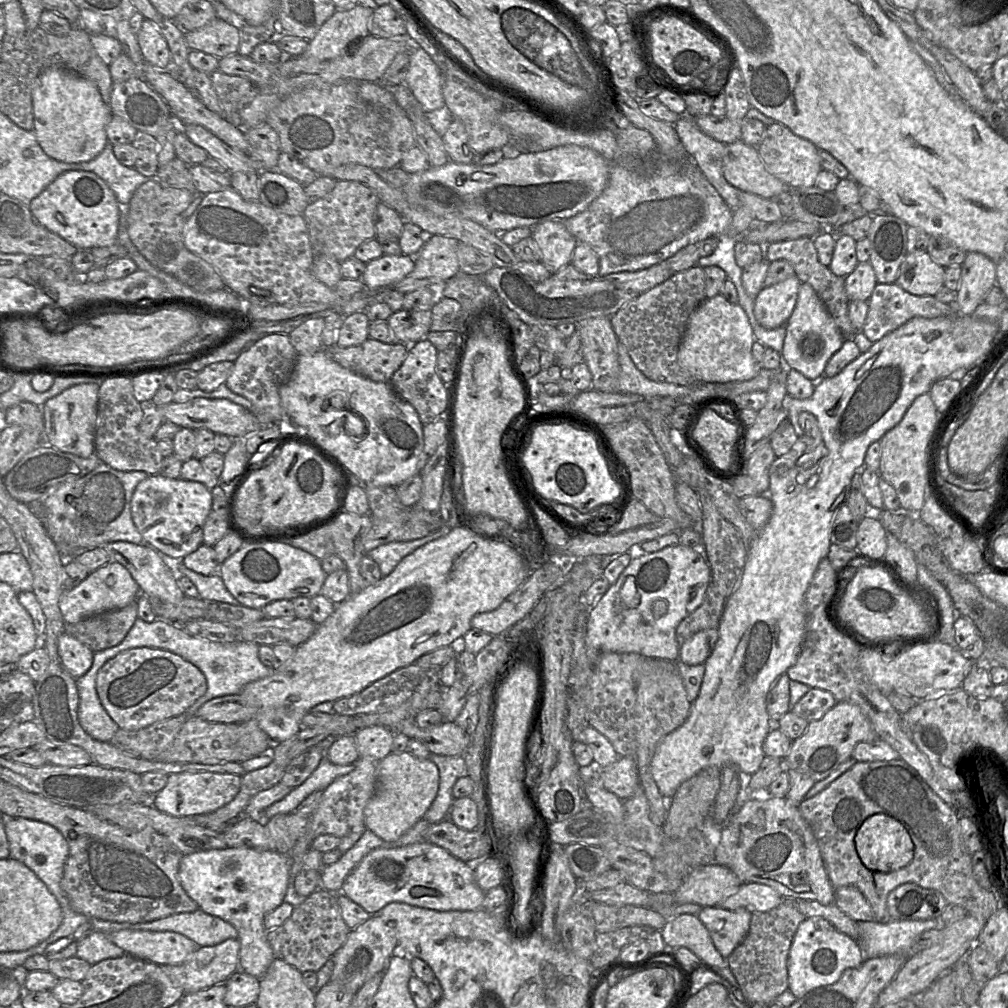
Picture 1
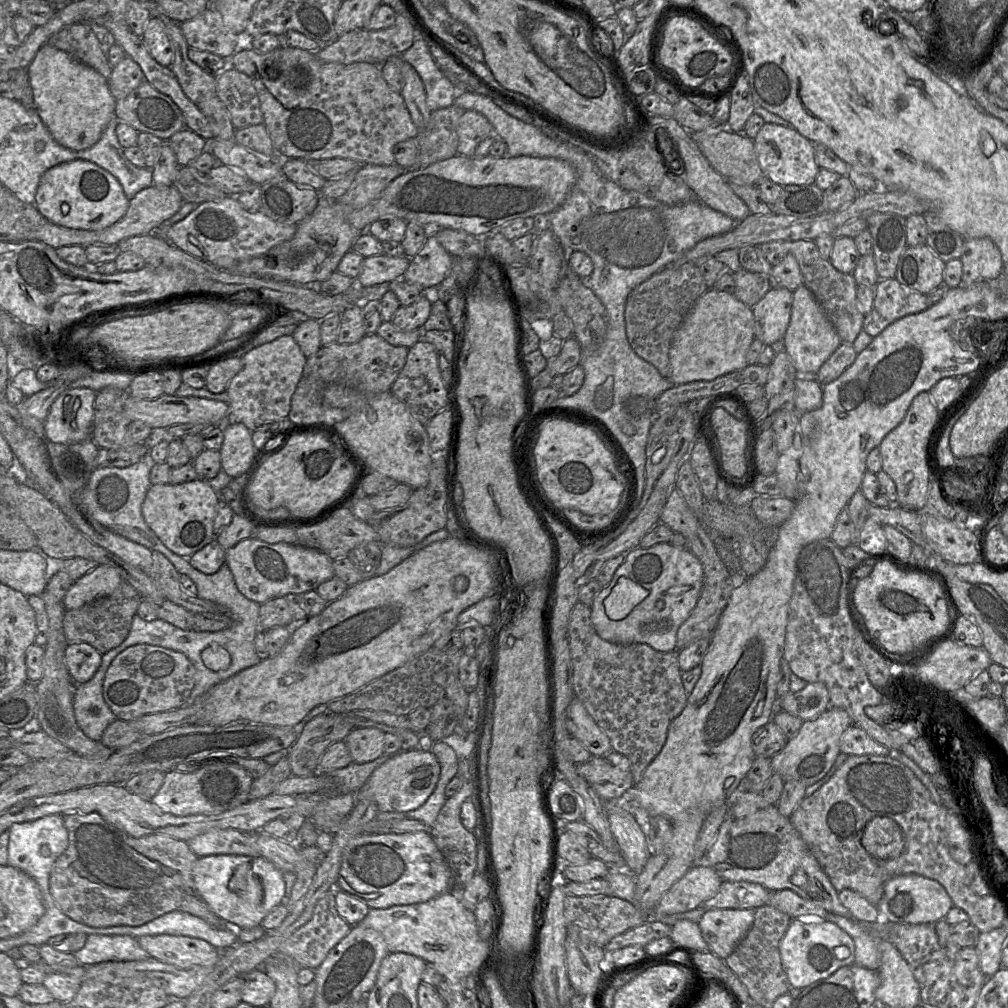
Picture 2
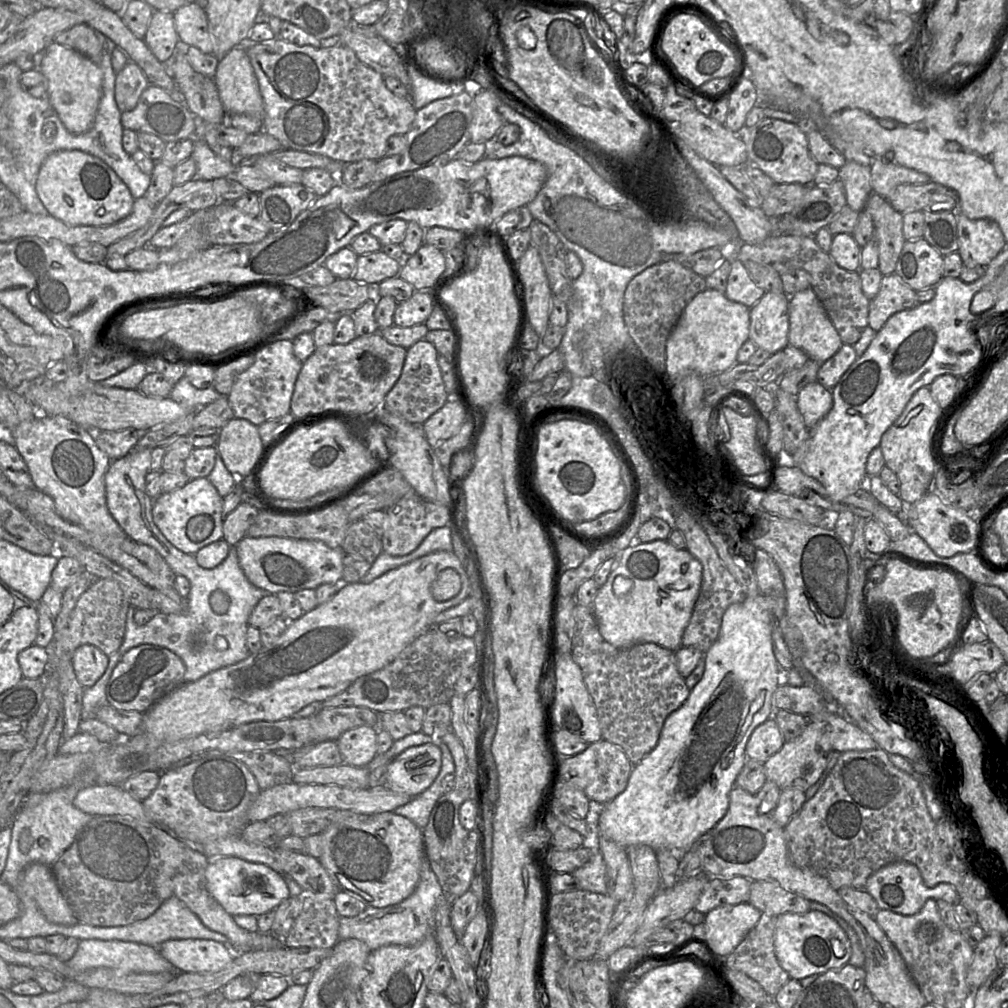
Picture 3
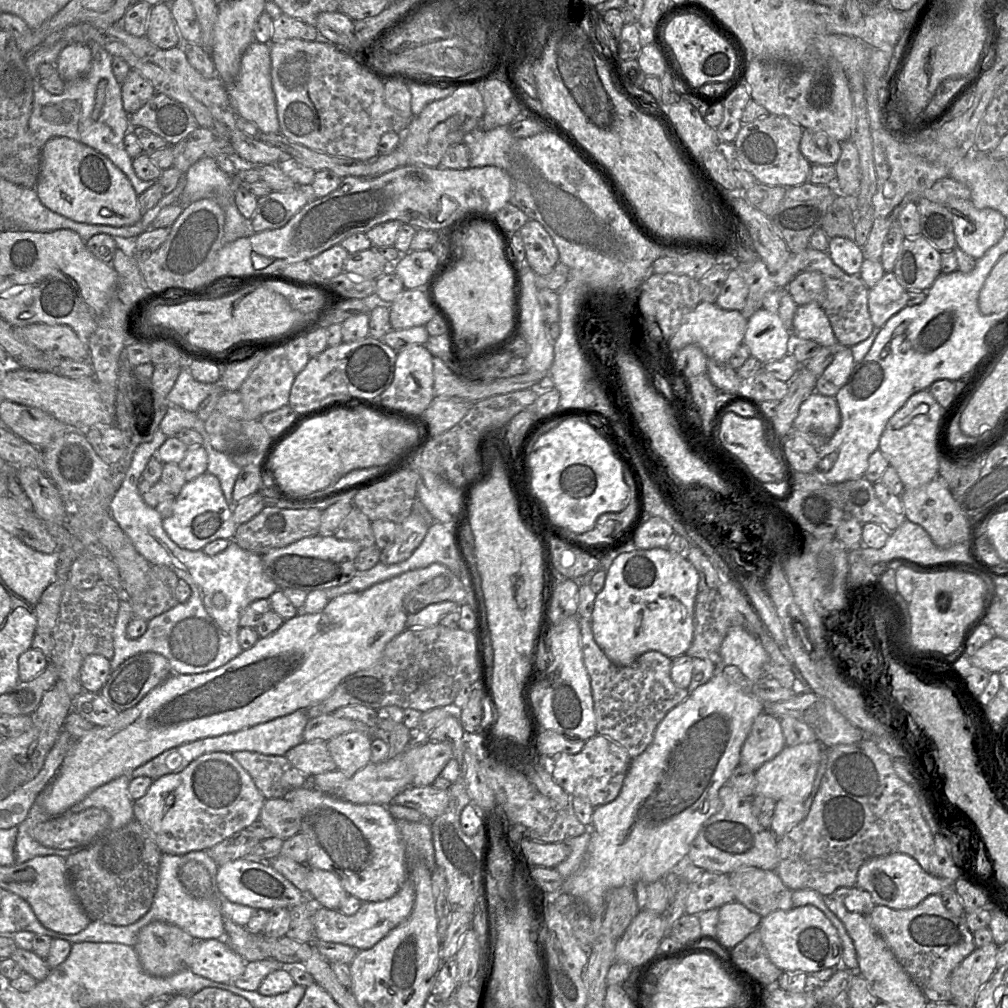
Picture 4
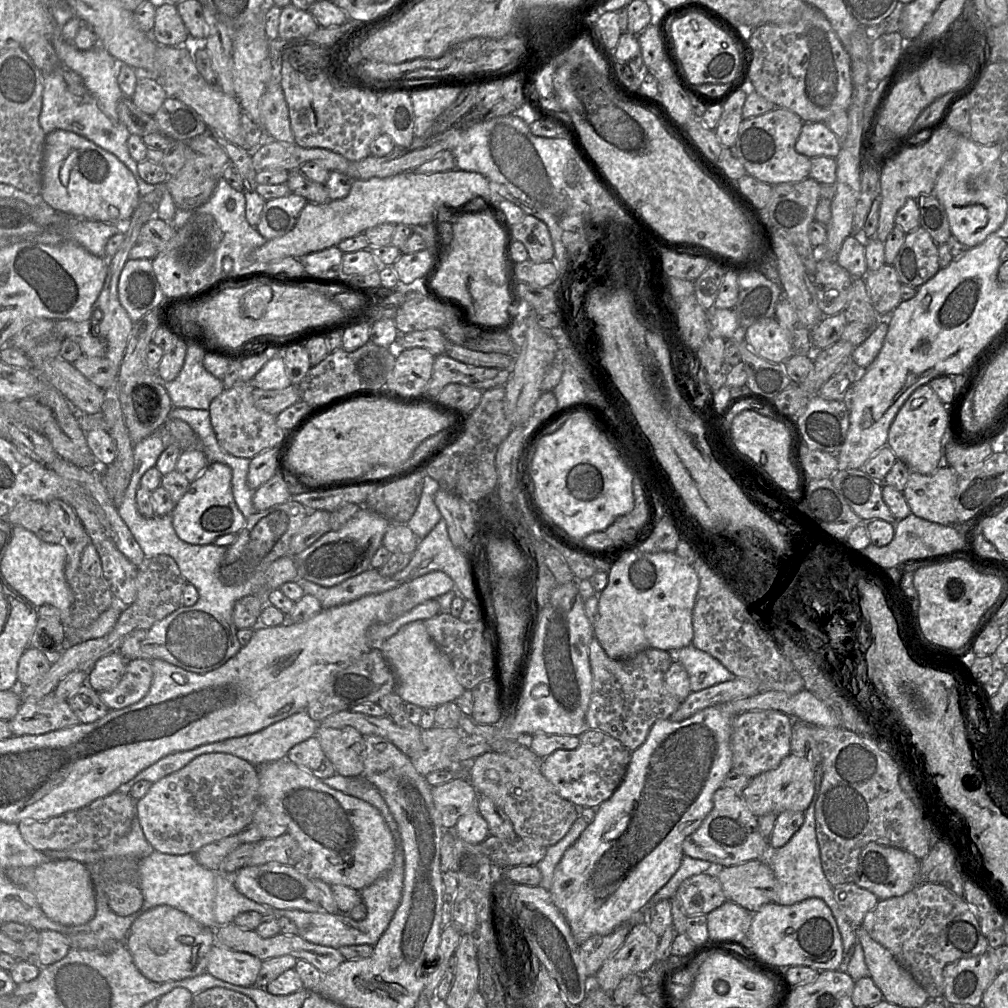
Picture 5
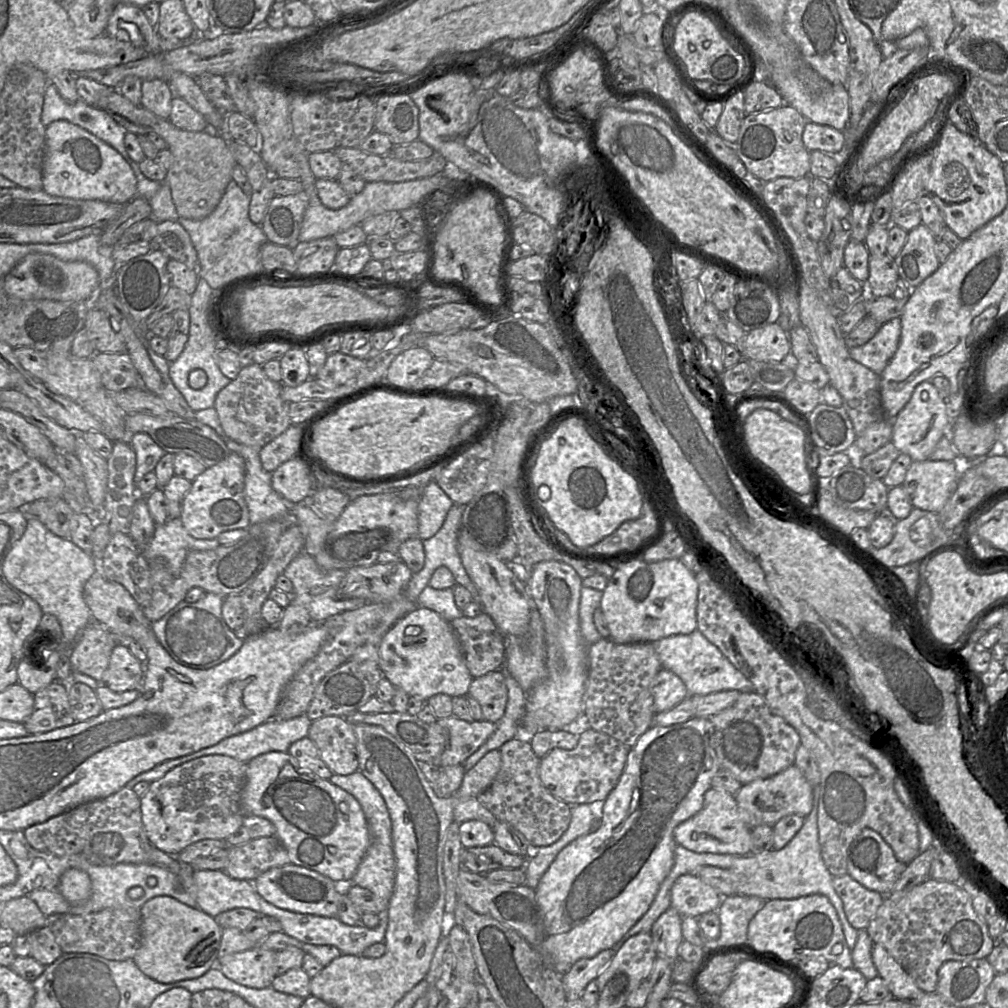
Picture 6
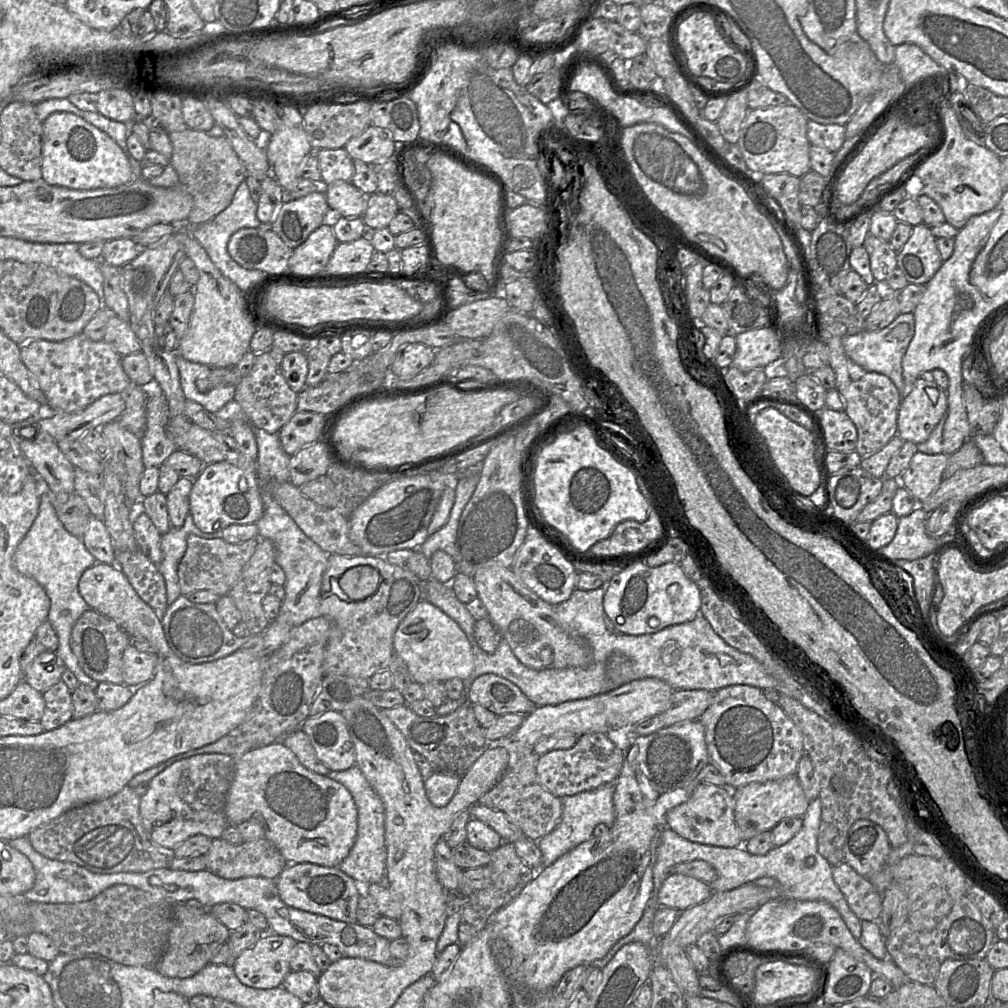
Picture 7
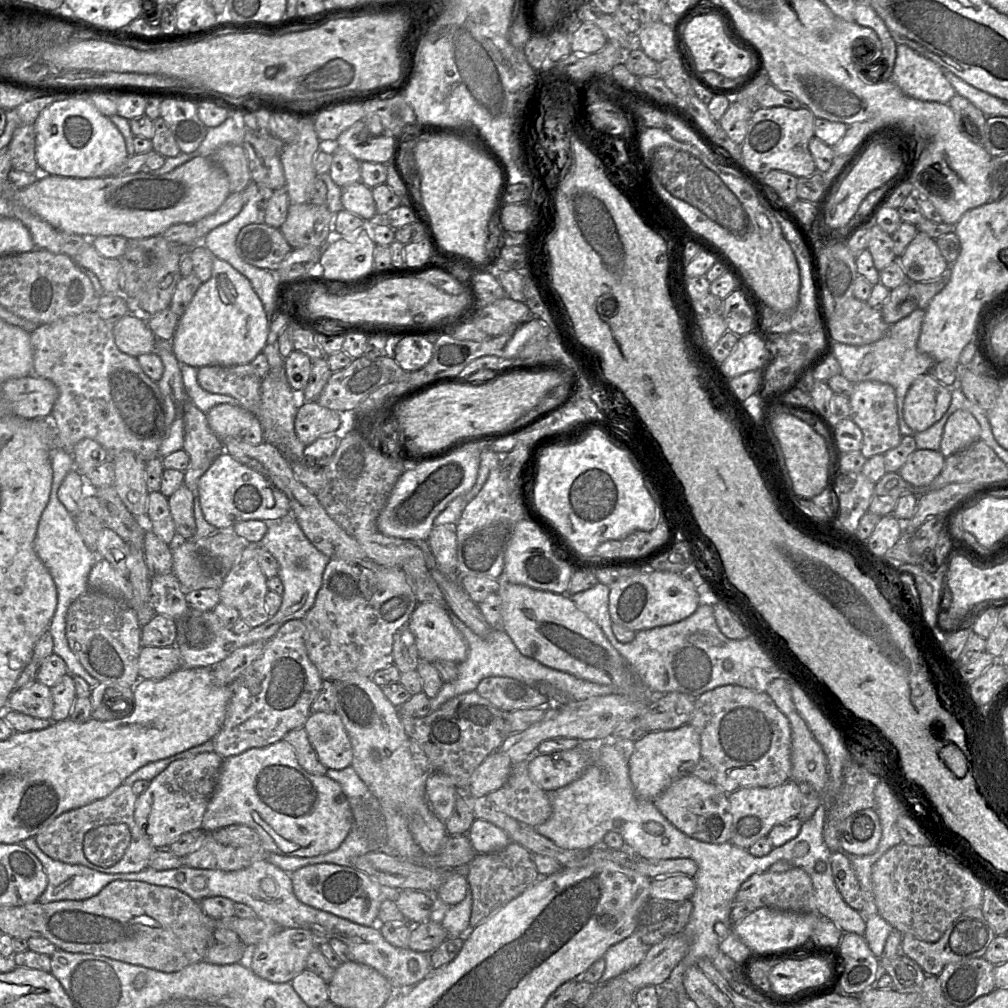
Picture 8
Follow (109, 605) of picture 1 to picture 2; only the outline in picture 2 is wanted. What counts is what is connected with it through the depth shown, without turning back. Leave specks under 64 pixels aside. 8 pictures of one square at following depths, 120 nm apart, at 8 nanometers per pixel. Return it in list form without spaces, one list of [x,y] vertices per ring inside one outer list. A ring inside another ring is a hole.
[[[98,565],[77,579],[65,594],[65,610],[73,610],[102,597],[113,594],[123,582],[119,570],[111,565]]]

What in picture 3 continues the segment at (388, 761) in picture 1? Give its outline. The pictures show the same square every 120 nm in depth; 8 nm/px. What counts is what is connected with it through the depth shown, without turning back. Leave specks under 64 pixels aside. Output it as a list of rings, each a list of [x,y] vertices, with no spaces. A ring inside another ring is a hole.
[[[436,743],[410,747],[388,764],[385,786],[394,792],[417,797],[435,781],[441,764],[442,753]]]

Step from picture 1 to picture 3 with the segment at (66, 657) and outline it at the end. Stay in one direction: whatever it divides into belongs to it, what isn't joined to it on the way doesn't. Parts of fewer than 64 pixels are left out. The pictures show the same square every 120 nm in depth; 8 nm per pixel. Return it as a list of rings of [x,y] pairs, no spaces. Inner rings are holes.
[[[84,644],[74,651],[71,662],[78,682],[83,688],[88,688],[104,674],[108,656],[97,647]]]

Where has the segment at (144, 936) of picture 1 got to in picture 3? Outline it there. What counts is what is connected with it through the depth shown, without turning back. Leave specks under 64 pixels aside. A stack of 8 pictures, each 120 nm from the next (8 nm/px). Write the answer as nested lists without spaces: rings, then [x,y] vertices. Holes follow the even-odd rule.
[[[207,939],[167,940],[158,951],[180,973],[214,973],[225,968],[234,958],[228,944]]]

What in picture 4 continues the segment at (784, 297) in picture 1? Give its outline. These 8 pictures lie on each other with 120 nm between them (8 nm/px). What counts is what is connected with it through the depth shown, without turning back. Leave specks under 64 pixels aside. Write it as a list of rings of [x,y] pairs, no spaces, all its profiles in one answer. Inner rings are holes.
[[[761,308],[748,319],[743,342],[751,356],[766,364],[790,352],[793,336],[776,314]]]

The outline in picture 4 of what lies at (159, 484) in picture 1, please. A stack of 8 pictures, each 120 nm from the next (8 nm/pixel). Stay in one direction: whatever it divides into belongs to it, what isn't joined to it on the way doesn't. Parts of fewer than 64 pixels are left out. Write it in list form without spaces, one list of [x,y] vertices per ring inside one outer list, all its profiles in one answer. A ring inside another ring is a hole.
[[[207,471],[187,481],[170,503],[158,503],[156,510],[160,513],[163,528],[170,539],[180,548],[191,551],[202,550],[216,539],[233,539],[238,526],[219,479]]]

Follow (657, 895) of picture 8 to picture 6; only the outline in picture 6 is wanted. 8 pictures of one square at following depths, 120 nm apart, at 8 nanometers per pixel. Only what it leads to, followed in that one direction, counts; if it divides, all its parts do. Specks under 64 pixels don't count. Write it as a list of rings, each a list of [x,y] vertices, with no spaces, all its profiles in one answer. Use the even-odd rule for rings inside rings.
[[[696,873],[679,876],[670,891],[670,906],[681,916],[698,917],[716,911],[722,896]]]

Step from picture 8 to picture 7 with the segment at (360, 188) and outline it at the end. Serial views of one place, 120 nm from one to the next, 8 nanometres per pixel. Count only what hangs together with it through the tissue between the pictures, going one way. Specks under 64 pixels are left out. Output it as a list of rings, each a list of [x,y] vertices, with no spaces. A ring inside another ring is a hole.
[[[334,182],[323,188],[328,207],[338,211],[342,217],[362,217],[367,209],[367,195],[361,192],[351,182]]]

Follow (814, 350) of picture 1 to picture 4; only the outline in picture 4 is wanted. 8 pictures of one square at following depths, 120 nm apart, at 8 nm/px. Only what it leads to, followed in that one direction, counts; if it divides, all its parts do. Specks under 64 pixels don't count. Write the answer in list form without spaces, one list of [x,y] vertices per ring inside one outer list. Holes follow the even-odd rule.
[[[817,302],[797,307],[791,333],[794,340],[813,340],[822,347],[837,343],[831,323]]]

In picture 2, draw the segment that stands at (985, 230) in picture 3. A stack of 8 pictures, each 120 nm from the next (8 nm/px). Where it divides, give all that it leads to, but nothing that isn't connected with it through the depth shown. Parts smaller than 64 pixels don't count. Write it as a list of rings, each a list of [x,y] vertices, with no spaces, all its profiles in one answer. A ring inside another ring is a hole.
[[[988,237],[965,238],[962,262],[962,285],[997,278],[1003,271],[1001,252]]]

